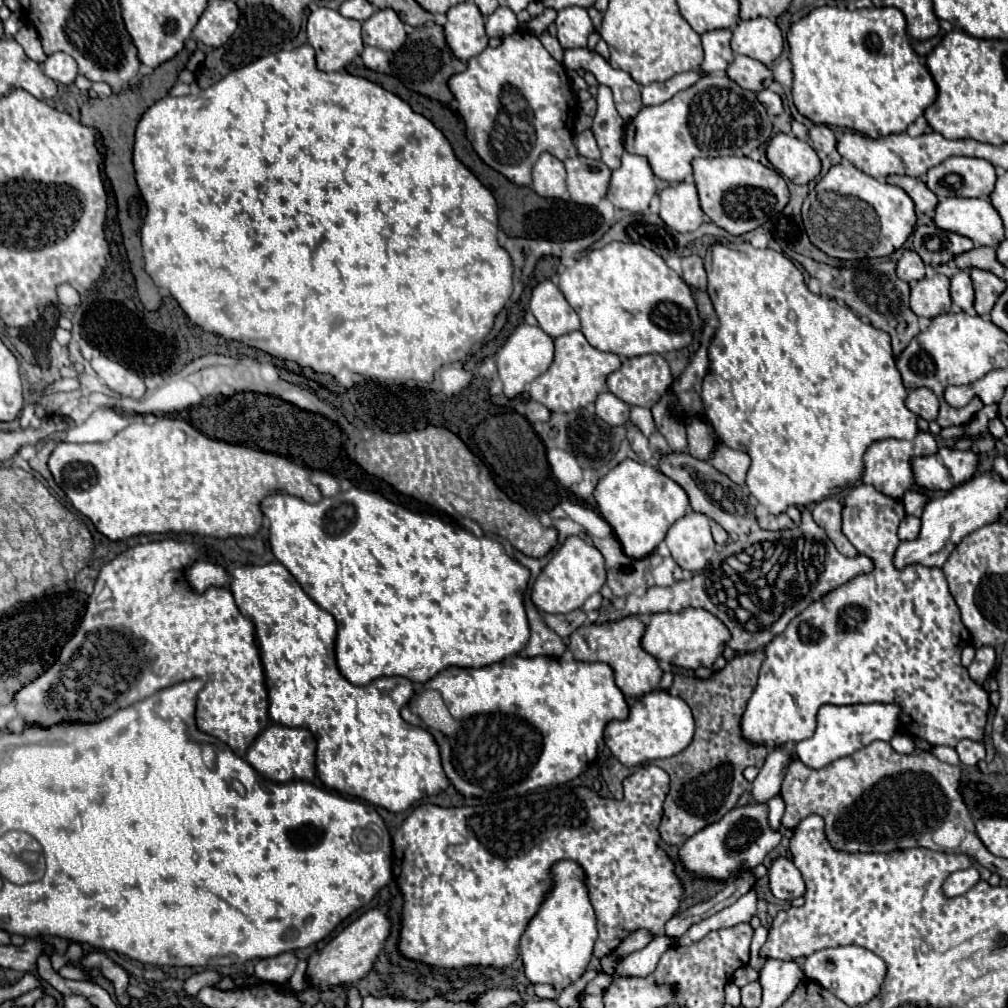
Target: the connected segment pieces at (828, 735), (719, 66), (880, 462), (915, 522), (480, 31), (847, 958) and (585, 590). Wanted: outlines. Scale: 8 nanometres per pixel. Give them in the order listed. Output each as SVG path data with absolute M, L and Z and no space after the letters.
M859 703L859 705L823 705L817 713L817 729L811 739L799 741L795 747L797 757L811 769L821 769L835 759L847 757L873 741L891 741L899 729L901 705L899 703Z
M715 29L701 35L705 59L701 63L703 73L715 73L725 71L727 65L733 61L733 51L729 47L731 31L729 29Z
M919 431L915 439L911 441L899 441L899 439L883 439L883 441L875 441L863 457L865 469L863 469L863 477L861 481L865 485L873 485L877 491L881 491L883 495L889 495L893 499L901 499L903 493L913 485L913 473L911 473L911 465L909 461L917 455L931 455L937 451L937 441L933 439L931 433Z
M905 515L905 519L899 525L899 539L901 541L915 539L919 535L919 529L921 529L921 521L917 517L913 517L913 515Z
M465 1L447 11L445 41L461 61L479 55L487 47L483 15L475 3Z
M835 947L835 949L821 949L809 955L803 963L803 971L807 979L817 981L823 989L831 991L847 1005L865 1005L879 993L887 967L881 957L863 949L863 947Z
M571 535L565 539L565 543L559 547L559 551L551 557L551 561L535 579L531 589L531 601L541 613L569 613L581 609L583 603L593 593L599 593L603 583L605 583L603 555L593 545L587 545L581 537Z

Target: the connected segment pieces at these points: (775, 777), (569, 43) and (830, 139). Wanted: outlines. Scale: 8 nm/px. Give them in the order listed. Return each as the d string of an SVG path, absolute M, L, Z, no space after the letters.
M775 747L769 755L765 765L761 767L759 775L751 785L751 799L753 803L767 803L769 799L779 795L785 771L789 767L789 753L785 747Z
M567 7L557 13L555 27L561 47L573 49L587 45L587 35L591 33L593 23L583 7Z
M811 125L809 143L819 155L829 155L831 151L835 151L835 135L827 125Z

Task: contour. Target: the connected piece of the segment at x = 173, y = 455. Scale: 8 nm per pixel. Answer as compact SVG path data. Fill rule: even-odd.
M153 414L127 415L129 423L113 439L103 443L59 443L49 457L49 471L55 483L65 491L73 509L85 515L99 533L119 541L137 535L187 533L201 537L247 537L261 527L259 503L273 493L287 493L307 503L321 501L319 489L309 481L305 467L273 453L255 451L243 445L231 445L209 439L190 422Z

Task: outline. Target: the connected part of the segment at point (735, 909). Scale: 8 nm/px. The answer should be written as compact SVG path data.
M753 885L733 905L729 905L729 907L721 909L719 913L715 913L713 917L693 925L685 935L679 937L679 943L681 945L691 945L691 943L703 939L711 931L727 929L727 927L733 927L733 925L739 925L739 923L747 923L755 915L755 909L757 909L757 891L755 891L755 885Z

